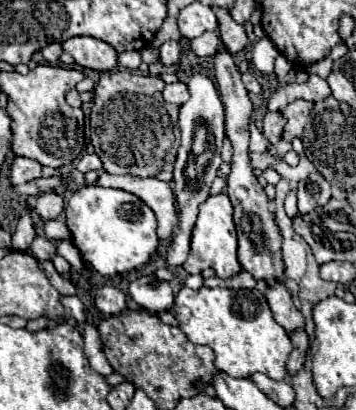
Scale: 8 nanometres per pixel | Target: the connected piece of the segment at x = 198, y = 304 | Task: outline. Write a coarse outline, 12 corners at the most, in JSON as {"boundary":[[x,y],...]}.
{"boundary":[[182,287],[174,315],[230,377],[288,381],[260,289]]}

